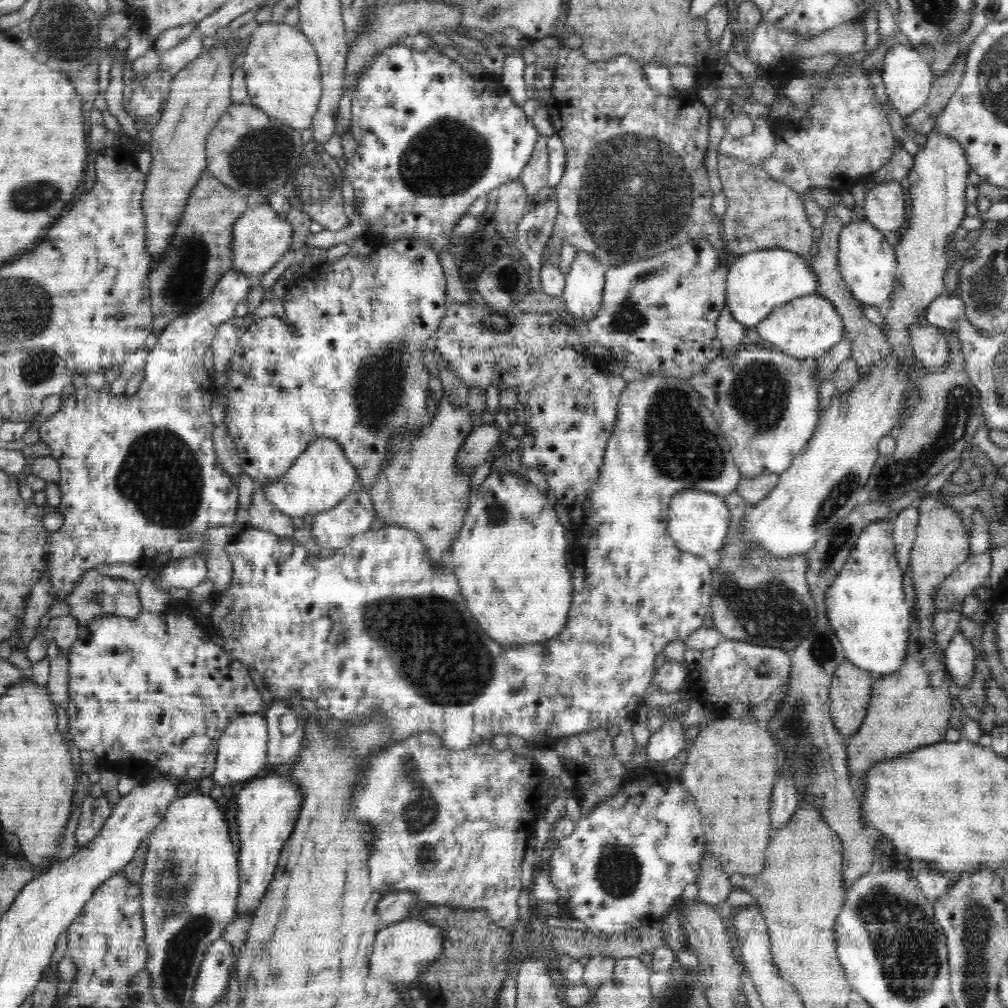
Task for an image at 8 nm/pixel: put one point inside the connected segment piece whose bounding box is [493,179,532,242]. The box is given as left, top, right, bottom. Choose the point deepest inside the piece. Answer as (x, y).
(513, 203)

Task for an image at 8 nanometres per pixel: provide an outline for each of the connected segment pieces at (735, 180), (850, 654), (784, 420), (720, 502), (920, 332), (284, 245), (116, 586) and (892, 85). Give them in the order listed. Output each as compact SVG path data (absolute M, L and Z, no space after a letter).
M720 152L718 156L717 172L728 205L721 224L722 239L729 257L775 248L809 257L810 249L814 246L814 228L807 218L804 197L800 193L775 180L762 167L740 162L726 153Z
M874 521L858 535L854 550L825 594L830 627L845 650L845 659L874 676L892 674L908 654L912 614L904 593L904 569L896 557L892 522Z
M741 343L738 350L731 357L724 355L724 353L719 354L718 357L710 362L707 370L690 378L690 385L692 385L692 388L694 388L695 391L698 391L698 394L702 397L702 401L704 401L704 405L706 405L708 410L714 415L724 441L730 445L733 461L739 468L742 477L754 478L771 472L778 474L783 473L790 468L791 462L796 458L796 454L804 448L804 444L814 436L814 433L816 433L817 427L819 426L818 418L820 418L821 412L820 405L818 405L818 388L821 382L818 381L818 377L816 377L816 366L818 366L816 357L801 359L780 351L780 349L774 345L768 346L759 345L758 343Z
M684 489L671 498L666 520L667 531L681 551L704 556L710 551L720 551L724 547L730 517L725 497L713 492Z
M916 322L908 326L907 331L911 338L913 356L921 368L930 372L947 365L949 346L943 334L945 329L930 324L924 327Z
M269 204L247 209L234 224L232 234L232 270L240 271L252 278L262 276L276 264L291 248L292 226L272 210Z
M90 569L75 582L73 589L64 596L64 600L70 606L69 615L78 621L80 628L88 628L90 622L98 616L114 615L134 619L142 609L139 591L132 581L100 575L94 569Z
M901 41L890 47L884 57L881 75L889 101L900 115L907 117L924 106L933 84L932 71L922 53L914 46Z

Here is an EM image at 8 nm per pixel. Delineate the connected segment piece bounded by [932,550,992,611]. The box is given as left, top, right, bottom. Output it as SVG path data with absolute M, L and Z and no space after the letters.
M987 550L981 554L970 554L936 590L934 603L937 610L962 609L964 598L982 584L987 583L991 571L991 556Z

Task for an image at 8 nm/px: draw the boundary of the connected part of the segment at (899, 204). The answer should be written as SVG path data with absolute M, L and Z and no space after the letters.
M904 183L876 184L865 194L866 221L880 232L898 232L909 218L906 189Z

